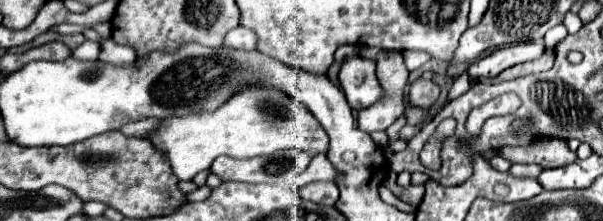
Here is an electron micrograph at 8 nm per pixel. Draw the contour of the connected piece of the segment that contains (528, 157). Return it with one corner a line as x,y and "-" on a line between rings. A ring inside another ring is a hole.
536,139
532,145
506,147
498,149
498,155
510,163
538,163
544,169
564,167
576,159
576,153
568,149
568,143
562,139

